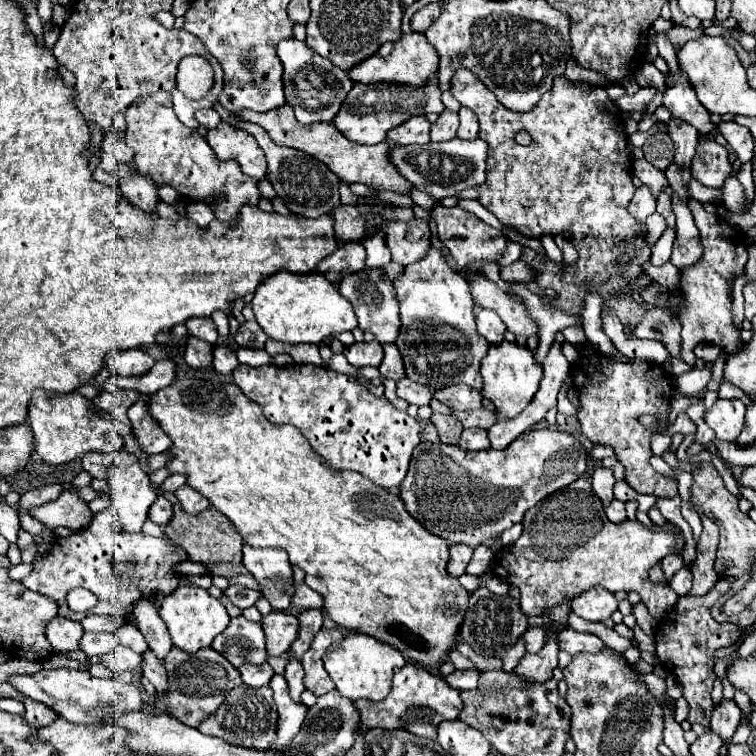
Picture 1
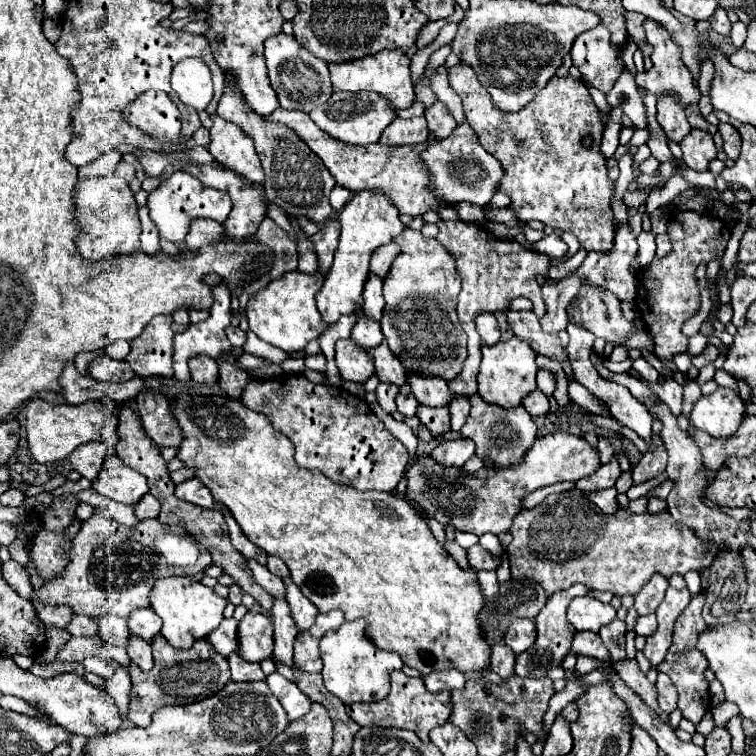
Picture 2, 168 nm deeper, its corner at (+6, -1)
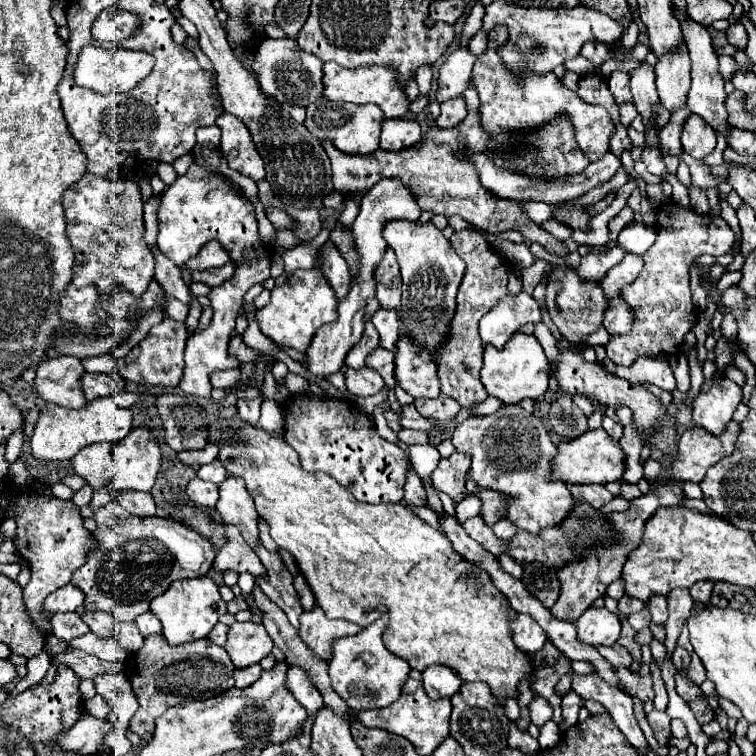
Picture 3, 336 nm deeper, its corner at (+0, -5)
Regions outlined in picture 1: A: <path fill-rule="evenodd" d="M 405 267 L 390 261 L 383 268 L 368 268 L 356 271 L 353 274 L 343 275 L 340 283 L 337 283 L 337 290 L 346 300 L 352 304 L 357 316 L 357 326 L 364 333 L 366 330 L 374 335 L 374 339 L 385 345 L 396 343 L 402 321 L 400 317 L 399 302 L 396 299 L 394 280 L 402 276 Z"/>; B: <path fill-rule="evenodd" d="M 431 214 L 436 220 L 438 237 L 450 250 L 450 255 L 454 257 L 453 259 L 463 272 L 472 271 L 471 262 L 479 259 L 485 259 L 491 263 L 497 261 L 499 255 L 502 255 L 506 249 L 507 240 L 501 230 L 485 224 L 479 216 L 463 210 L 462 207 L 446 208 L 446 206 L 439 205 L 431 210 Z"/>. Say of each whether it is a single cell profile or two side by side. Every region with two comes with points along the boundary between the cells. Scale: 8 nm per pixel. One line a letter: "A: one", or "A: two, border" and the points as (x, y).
A: one
B: one

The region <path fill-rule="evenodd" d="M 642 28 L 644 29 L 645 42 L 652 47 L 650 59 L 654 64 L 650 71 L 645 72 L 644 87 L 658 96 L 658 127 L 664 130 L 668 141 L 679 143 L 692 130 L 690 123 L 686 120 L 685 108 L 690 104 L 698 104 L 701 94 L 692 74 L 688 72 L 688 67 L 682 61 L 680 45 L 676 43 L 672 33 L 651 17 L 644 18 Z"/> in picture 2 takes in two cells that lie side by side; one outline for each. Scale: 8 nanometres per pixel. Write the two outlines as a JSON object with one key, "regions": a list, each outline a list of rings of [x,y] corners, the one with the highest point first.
{"regions":[[[[645,17],[642,23],[644,29],[645,42],[652,47],[652,63],[654,64],[650,71],[646,71],[644,77],[644,87],[646,90],[651,90],[654,94],[660,94],[665,90],[672,90],[677,94],[684,108],[690,104],[698,104],[701,99],[699,88],[692,78],[692,74],[688,72],[684,61],[682,61],[682,52],[680,45],[676,43],[672,33],[666,30],[666,27],[659,23],[659,21]]],[[[672,90],[662,91],[657,96],[658,127],[664,130],[668,141],[679,143],[692,130],[686,120],[685,108]]]]}

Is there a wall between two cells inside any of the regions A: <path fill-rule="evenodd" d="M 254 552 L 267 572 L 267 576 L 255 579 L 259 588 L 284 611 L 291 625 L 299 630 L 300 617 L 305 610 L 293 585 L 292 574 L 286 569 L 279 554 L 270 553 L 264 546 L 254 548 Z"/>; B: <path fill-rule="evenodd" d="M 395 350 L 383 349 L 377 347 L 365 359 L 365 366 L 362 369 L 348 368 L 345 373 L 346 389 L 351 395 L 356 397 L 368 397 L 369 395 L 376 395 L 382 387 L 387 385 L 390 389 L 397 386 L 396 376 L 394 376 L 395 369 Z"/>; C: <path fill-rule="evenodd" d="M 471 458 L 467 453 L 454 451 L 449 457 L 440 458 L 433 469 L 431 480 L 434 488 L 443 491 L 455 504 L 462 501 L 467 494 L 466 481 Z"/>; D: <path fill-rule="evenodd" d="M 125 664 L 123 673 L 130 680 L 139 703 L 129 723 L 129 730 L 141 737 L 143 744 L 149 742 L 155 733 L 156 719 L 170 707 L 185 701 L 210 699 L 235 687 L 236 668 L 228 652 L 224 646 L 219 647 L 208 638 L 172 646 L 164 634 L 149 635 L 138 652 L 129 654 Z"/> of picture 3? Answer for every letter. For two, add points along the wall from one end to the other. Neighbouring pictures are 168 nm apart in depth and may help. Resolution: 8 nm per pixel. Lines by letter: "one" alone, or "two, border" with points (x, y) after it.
A: one
B: two, border (365, 366), (373, 368), (381, 376), (385, 384)
C: one
D: one

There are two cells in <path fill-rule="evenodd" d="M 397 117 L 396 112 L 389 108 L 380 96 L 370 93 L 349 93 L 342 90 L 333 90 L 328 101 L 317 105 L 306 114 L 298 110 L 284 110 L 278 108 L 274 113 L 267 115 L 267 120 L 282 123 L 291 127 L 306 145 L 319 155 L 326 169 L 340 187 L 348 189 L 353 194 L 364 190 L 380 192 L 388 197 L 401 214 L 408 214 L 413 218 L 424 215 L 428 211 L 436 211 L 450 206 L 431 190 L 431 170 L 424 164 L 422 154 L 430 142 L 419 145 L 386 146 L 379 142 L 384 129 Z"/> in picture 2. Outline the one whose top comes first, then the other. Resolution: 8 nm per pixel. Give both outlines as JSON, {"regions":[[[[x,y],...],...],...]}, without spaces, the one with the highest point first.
{"regions":[[[[335,89],[328,101],[309,110],[308,116],[321,132],[328,133],[333,140],[357,146],[379,143],[384,129],[397,117],[396,112],[393,112],[389,104],[381,100],[380,96],[365,92],[349,93]]],[[[278,108],[267,115],[267,120],[291,127],[319,155],[336,183],[353,194],[364,190],[380,192],[394,203],[401,214],[406,213],[413,218],[450,206],[449,202],[444,202],[431,190],[431,170],[427,169],[422,158],[430,142],[403,146],[386,146],[380,142],[363,146],[344,144],[343,141],[333,140],[328,133],[321,132],[308,114],[298,110]]]]}

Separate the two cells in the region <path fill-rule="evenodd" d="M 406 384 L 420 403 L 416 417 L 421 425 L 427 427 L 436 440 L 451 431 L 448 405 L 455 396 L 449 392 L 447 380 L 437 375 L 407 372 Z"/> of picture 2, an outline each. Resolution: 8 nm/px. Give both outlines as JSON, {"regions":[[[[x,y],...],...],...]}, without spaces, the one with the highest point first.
{"regions":[[[[407,372],[406,384],[409,385],[410,393],[420,405],[448,406],[455,397],[452,392],[449,392],[447,380],[437,375]]],[[[420,405],[416,411],[421,425],[427,427],[433,437],[438,440],[446,432],[451,431],[450,413],[448,406],[429,407]]]]}

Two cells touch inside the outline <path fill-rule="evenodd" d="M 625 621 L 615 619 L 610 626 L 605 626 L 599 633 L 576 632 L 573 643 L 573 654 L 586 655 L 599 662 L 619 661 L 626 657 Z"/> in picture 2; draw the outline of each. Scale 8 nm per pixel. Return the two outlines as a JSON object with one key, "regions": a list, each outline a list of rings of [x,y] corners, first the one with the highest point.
{"regions":[[[[615,619],[610,626],[605,626],[599,632],[604,646],[608,648],[611,655],[610,662],[619,661],[626,657],[625,636],[627,627],[625,621]]],[[[576,632],[572,643],[573,654],[586,655],[599,662],[610,662],[611,655],[599,633]]]]}

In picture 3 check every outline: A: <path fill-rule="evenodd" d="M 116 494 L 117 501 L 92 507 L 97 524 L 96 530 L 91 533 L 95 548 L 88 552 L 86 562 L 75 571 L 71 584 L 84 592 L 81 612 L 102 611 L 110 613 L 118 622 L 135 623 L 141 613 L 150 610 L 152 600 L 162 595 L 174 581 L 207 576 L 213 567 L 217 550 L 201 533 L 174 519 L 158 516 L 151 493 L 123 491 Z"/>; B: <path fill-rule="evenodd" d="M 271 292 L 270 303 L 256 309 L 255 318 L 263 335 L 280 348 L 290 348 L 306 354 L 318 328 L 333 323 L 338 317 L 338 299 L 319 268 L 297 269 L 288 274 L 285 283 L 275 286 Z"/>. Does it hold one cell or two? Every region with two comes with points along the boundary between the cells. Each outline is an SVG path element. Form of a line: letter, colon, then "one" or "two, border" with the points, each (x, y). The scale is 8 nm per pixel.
A: two, border (116, 502), (135, 516), (151, 516), (156, 514)
B: one

